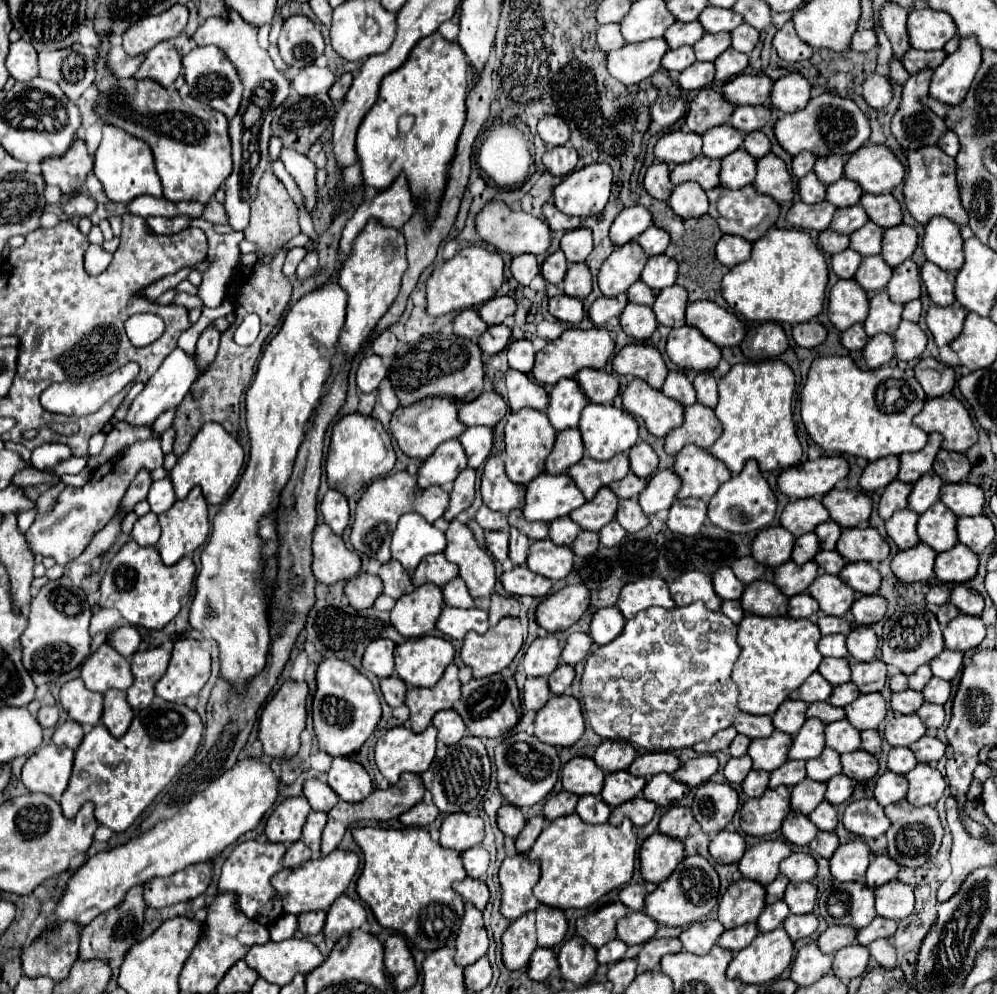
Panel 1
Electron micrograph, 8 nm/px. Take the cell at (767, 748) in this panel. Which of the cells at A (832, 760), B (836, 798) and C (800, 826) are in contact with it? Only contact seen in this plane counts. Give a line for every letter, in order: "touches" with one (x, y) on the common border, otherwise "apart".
A: apart
B: apart
C: apart

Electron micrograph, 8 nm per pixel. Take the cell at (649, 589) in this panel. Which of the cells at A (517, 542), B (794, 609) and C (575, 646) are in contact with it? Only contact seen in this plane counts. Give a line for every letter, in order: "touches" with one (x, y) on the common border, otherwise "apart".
A: apart
B: apart
C: apart

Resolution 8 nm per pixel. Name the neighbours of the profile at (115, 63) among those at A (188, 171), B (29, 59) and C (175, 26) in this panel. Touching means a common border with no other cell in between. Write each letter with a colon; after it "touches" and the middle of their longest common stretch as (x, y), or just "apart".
A: touches (112, 75)
B: apart
C: touches (127, 53)

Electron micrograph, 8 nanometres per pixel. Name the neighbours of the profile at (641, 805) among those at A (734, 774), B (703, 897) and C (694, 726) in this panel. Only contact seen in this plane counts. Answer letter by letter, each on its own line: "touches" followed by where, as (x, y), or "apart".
A: apart
B: apart
C: apart

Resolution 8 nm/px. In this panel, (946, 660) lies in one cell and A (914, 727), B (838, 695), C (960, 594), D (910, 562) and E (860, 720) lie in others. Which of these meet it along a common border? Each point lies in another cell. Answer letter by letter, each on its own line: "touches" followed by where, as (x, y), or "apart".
A: apart
B: apart
C: apart
D: apart
E: apart

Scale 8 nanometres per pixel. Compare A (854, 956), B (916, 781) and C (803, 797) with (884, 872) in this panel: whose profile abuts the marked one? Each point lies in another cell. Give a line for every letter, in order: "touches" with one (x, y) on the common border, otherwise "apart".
A: apart
B: apart
C: apart

